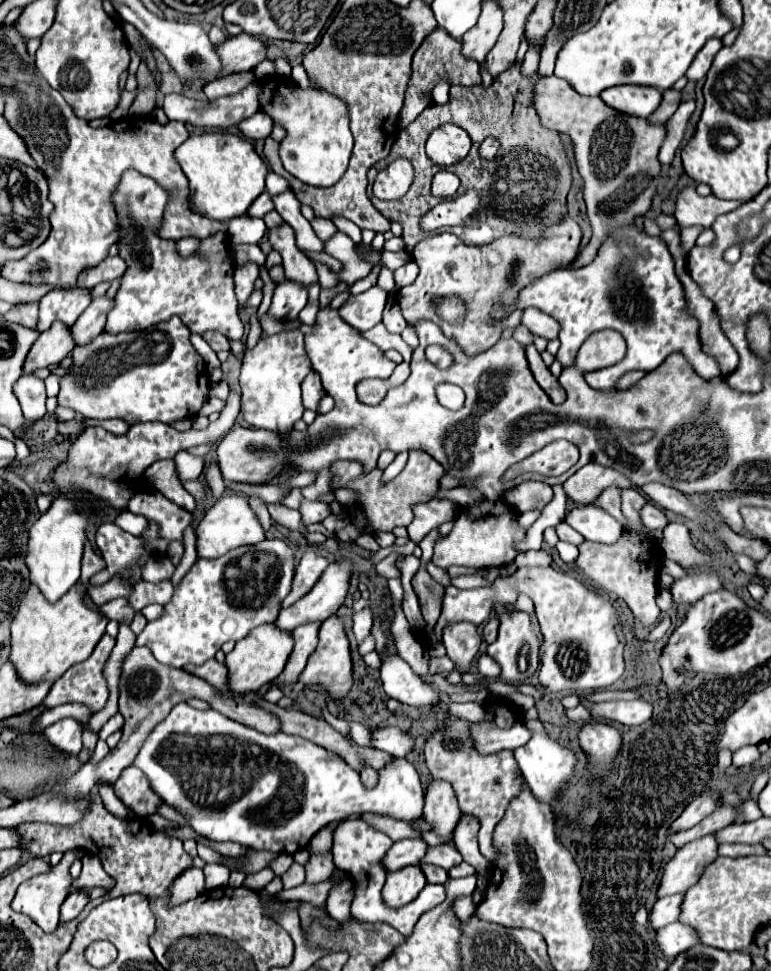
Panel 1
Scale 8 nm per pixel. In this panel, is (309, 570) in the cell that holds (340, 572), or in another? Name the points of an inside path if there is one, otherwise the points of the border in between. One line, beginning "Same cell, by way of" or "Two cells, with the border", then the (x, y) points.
Two cells, with the border (281, 608), (291, 607), (296, 604), (296, 601), (307, 596), (315, 588), (321, 574), (324, 574), (331, 560)

